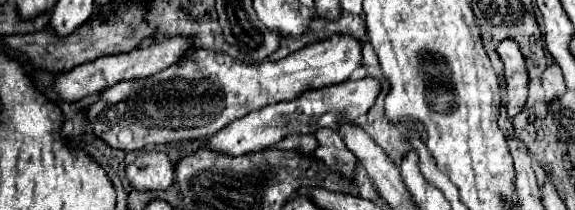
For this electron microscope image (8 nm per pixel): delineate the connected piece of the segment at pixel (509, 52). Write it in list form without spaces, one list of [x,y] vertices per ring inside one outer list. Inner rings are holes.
[[[503,39],[497,45],[497,55],[505,65],[505,89],[507,89],[507,115],[515,117],[527,101],[527,67],[513,39]]]

